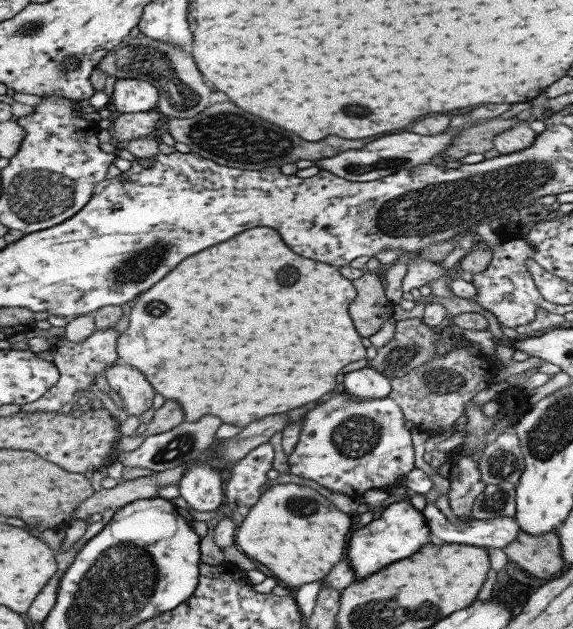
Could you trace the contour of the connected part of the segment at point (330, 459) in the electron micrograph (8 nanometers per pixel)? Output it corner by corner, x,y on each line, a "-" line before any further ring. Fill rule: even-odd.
338,392
326,402
316,404
302,417
298,440
287,456
288,473
312,480
330,492
340,492
350,498
360,499
361,494
372,489
392,490
405,482
405,474
412,469
414,452
410,430
404,427
405,418
394,399
356,399
346,392

